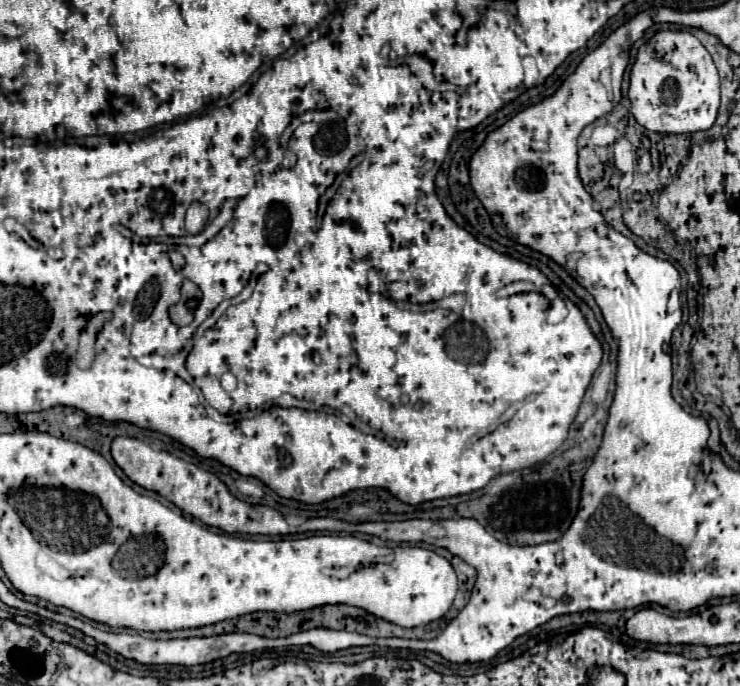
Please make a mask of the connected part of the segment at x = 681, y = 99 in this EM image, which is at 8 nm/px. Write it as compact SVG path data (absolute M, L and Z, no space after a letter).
M657 31L647 43L639 47L637 59L631 67L629 85L631 113L639 125L657 133L693 133L705 131L715 123L719 109L719 75L717 67L703 47L703 43L689 31Z

